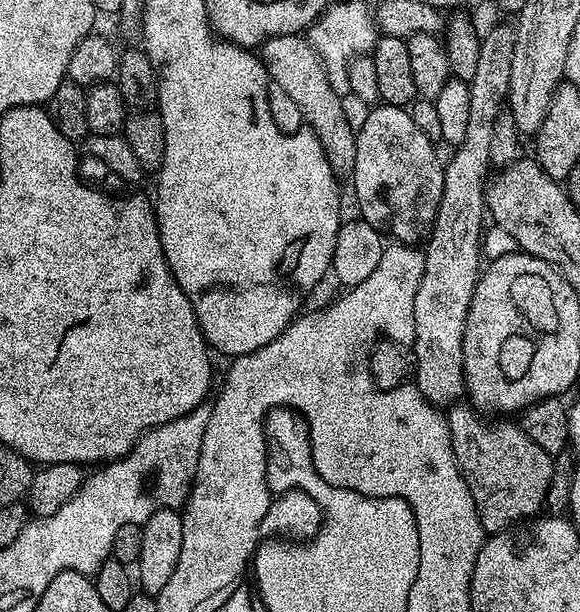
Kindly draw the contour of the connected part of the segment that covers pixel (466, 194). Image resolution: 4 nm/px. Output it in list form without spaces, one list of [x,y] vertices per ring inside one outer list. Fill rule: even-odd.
[[[497,26],[486,34],[484,32],[480,44],[474,78],[468,81],[471,113],[467,120],[467,136],[463,136],[463,144],[452,151],[453,159],[449,163],[446,161],[443,166],[443,192],[437,201],[437,215],[433,217],[429,243],[427,238],[423,246],[425,267],[413,305],[411,358],[415,363],[415,378],[417,374],[415,385],[433,408],[456,403],[460,399],[457,397],[460,394],[462,397],[465,390],[461,368],[463,328],[479,277],[477,252],[481,242],[481,210],[483,214],[487,189],[485,169],[493,154],[497,117],[503,113],[509,93],[511,56],[515,48],[514,27]]]

